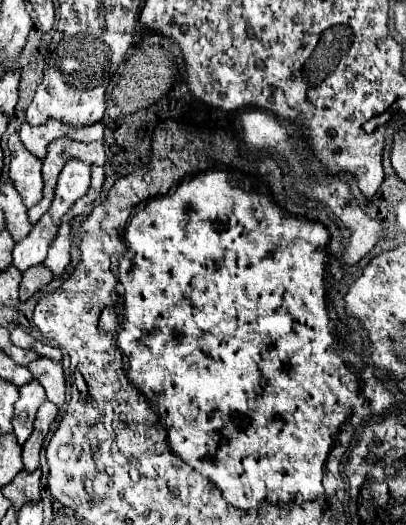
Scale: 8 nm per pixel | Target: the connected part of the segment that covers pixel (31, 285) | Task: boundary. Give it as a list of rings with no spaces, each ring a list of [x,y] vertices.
[[[36,265],[30,267],[24,275],[22,275],[22,283],[20,283],[20,301],[30,299],[34,293],[38,293],[42,287],[46,287],[52,281],[52,273],[44,267],[44,265]]]

